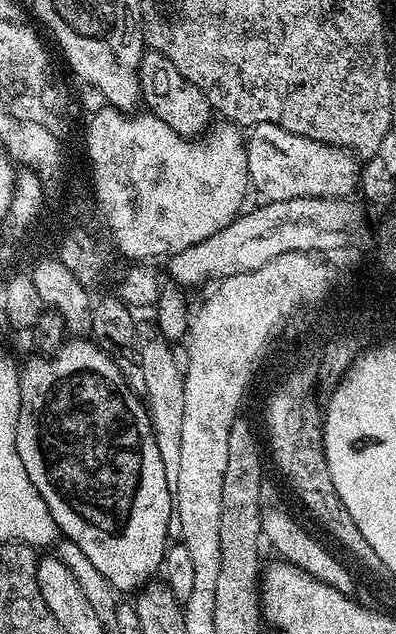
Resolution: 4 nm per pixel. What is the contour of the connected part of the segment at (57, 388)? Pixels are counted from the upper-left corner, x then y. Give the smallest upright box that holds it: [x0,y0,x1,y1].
[16,341,174,591]

